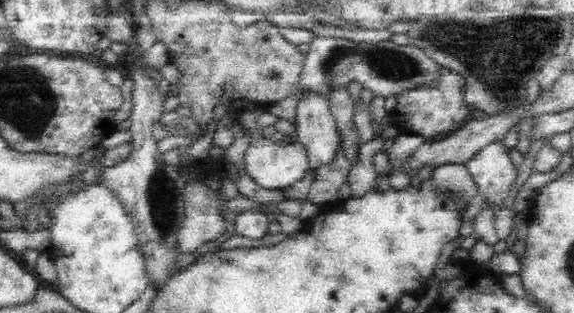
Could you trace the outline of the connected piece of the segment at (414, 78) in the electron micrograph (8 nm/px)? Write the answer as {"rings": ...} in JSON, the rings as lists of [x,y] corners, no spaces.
{"rings":[[[315,37],[307,40],[309,52],[303,57],[304,64],[300,76],[303,85],[311,85],[321,89],[327,98],[329,84],[345,84],[356,81],[359,84],[369,84],[375,89],[375,97],[397,96],[401,91],[411,88],[441,88],[445,74],[456,73],[462,80],[458,84],[461,94],[467,92],[467,78],[465,73],[452,70],[449,65],[437,61],[423,46],[410,43],[397,44],[392,41],[379,41],[377,43],[353,42],[343,38]]]}

